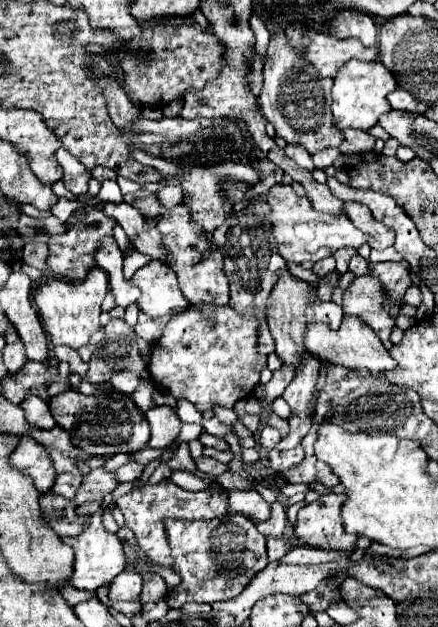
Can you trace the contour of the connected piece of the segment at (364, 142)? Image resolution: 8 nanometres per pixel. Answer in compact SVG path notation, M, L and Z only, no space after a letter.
M345 130L345 142L339 148L343 154L355 154L355 152L369 152L375 144L375 136L361 130Z

